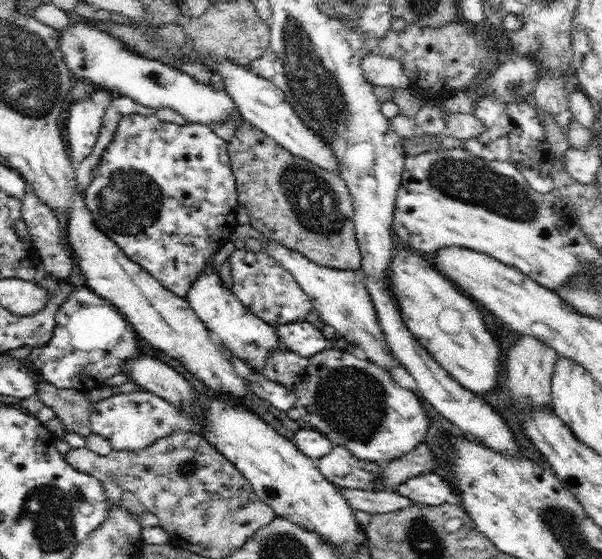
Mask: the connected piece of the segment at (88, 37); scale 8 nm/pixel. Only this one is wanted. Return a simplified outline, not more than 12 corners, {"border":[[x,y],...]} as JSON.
{"border":[[97,25],[59,31],[75,77],[189,124],[242,121],[225,89]]}

